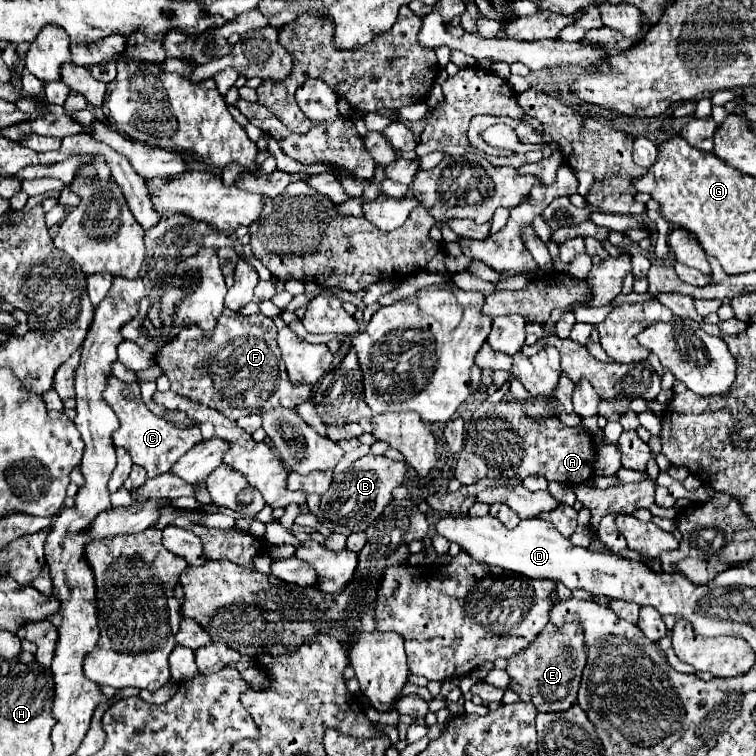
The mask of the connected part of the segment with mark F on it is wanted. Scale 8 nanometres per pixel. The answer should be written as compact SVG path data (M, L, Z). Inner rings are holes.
M223 310L217 328L211 336L201 334L197 328L183 328L181 334L165 344L157 356L155 362L163 370L163 374L171 382L171 390L193 400L199 404L207 404L221 412L229 420L237 420L241 416L241 410L233 404L269 404L269 410L283 406L283 408L295 408L297 404L305 402L311 396L311 386L289 386L289 376L285 374L285 366L281 362L281 350L275 342L277 328L271 318L263 314L233 314L231 310Z

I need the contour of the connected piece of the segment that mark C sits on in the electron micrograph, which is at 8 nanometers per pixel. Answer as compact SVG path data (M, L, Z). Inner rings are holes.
M109 374L107 376L107 388L103 390L103 400L115 410L115 414L117 414L117 418L121 422L121 426L113 432L113 444L117 448L129 450L133 462L143 466L147 470L149 478L155 478L159 474L169 472L173 462L177 462L177 458L181 458L187 450L191 450L195 444L199 444L203 440L201 432L199 432L199 426L177 428L175 424L167 422L165 418L155 416L143 404L137 382L133 382L133 386L131 386L131 384L121 382L113 374Z

